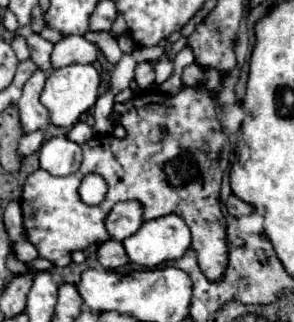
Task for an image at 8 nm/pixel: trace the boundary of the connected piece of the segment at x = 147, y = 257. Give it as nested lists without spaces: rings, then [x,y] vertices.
[[[166,215],[160,219],[146,221],[138,233],[124,239],[122,243],[124,243],[124,249],[132,263],[138,263],[146,269],[156,269],[158,265],[162,265],[166,261],[180,259],[190,249],[190,229],[184,223],[184,219],[180,219],[178,215]]]

